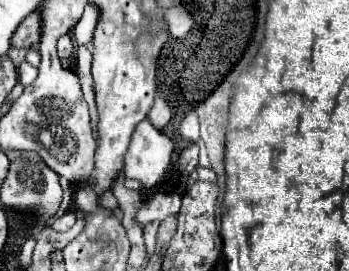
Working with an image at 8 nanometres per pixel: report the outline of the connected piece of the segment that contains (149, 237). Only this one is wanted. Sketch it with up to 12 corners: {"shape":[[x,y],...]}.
{"shape":[[160,222],[144,226],[146,248],[152,254],[156,250],[156,232]]}

